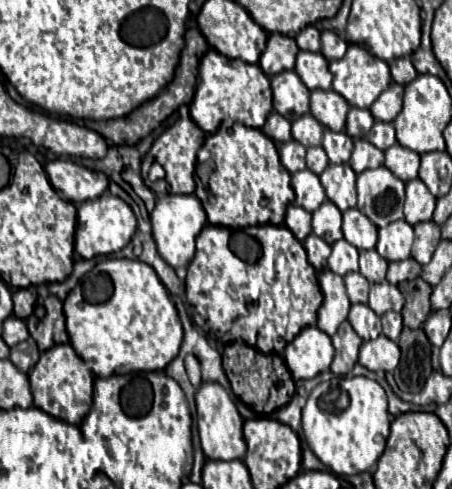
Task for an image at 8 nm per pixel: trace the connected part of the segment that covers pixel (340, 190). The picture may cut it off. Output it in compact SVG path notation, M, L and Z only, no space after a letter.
M329 164L319 178L327 192L327 198L341 212L345 212L347 208L355 208L355 204L357 204L355 172L349 164Z

